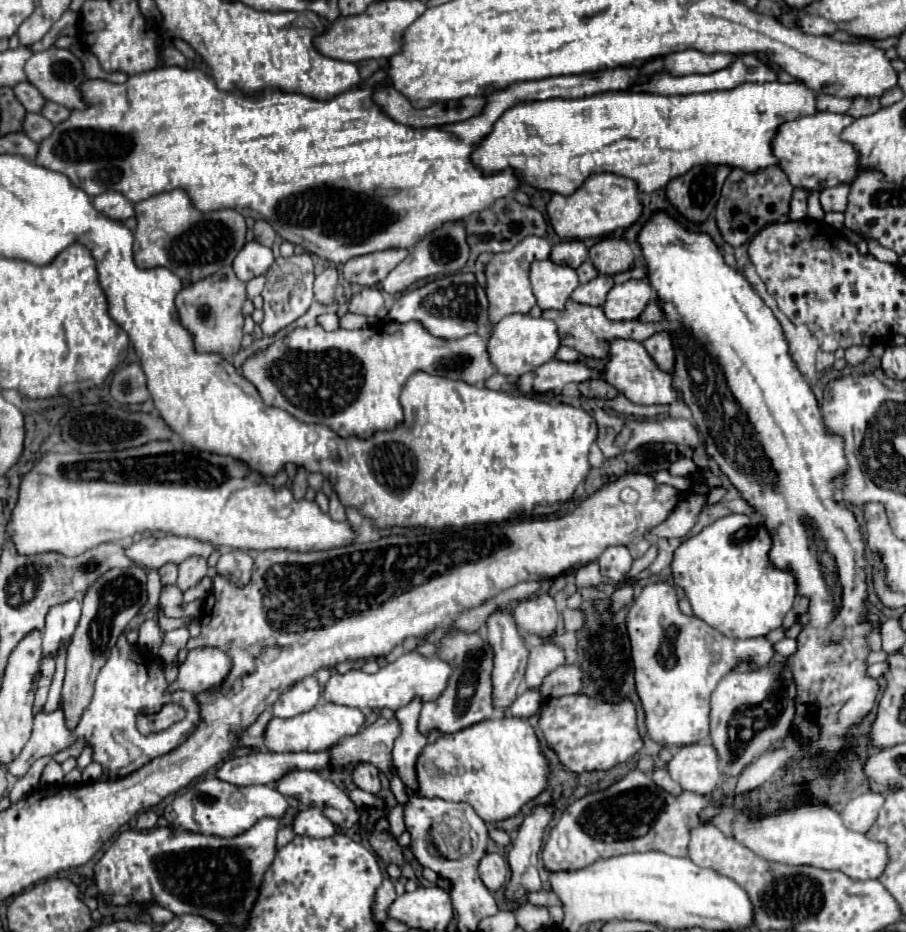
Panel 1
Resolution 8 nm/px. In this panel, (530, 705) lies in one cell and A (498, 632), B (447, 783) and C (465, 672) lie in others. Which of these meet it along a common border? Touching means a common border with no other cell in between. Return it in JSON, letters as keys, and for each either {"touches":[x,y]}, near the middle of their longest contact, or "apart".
{"A":{"touches":[515,698]},"B":{"touches":[518,717]},"C":"apart"}

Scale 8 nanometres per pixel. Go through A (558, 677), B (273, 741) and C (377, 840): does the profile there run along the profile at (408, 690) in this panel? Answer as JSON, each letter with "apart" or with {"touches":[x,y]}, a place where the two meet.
{"A":"apart","B":{"touches":[345,705]},"C":"apart"}

